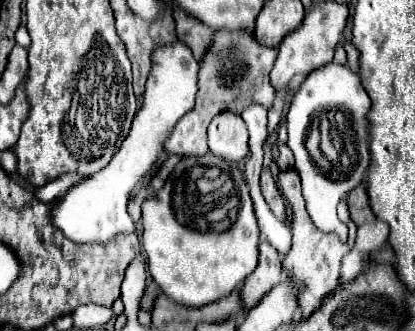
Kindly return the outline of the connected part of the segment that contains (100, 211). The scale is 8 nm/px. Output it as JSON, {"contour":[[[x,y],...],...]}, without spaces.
{"contour":[[[183,42],[161,46],[153,52],[153,70],[147,80],[147,90],[143,94],[143,106],[137,112],[131,132],[125,138],[121,150],[113,160],[89,176],[65,196],[57,198],[53,204],[53,224],[77,244],[87,242],[107,242],[119,232],[135,232],[135,222],[127,212],[127,202],[135,184],[145,180],[145,174],[153,168],[159,154],[163,152],[163,140],[171,134],[173,126],[187,114],[195,104],[197,94],[197,68],[191,56],[191,48]]]}

